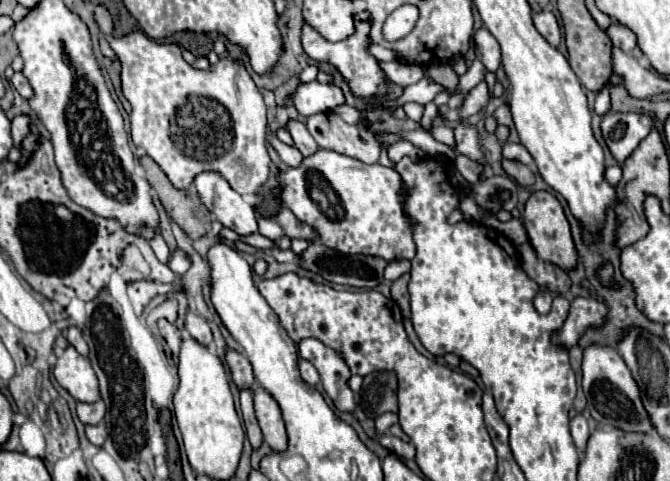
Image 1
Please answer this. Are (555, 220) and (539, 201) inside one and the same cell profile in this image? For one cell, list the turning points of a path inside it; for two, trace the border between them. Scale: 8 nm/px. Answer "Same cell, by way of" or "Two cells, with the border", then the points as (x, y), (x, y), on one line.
Same cell, by way of (546, 211)

